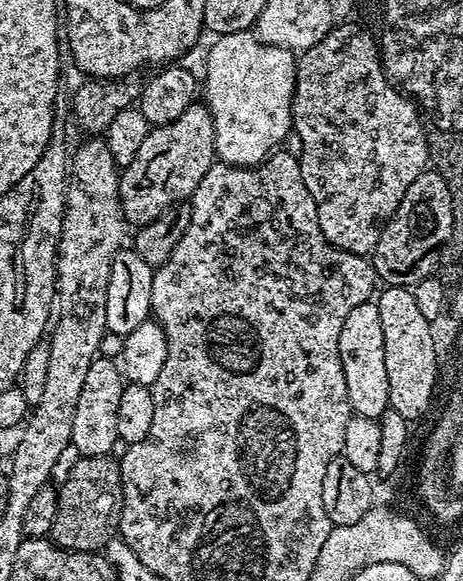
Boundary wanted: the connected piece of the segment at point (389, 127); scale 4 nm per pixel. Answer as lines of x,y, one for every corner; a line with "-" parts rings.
341,24
333,30
318,44
314,44
309,50
299,55
296,64
296,95
292,98
292,128
302,138
304,154
299,158
302,180
306,188
310,188
310,196
314,196
314,208
318,212
318,224
326,236
326,240
332,245
345,250
351,254
371,255
378,244
378,236
383,232
384,225
394,216
402,196
406,196
406,188
414,184
418,175
423,174
429,165
428,158
428,134
420,123
422,114
419,109
393,83
387,74
384,73
382,59
377,43
364,30
359,30
353,24

